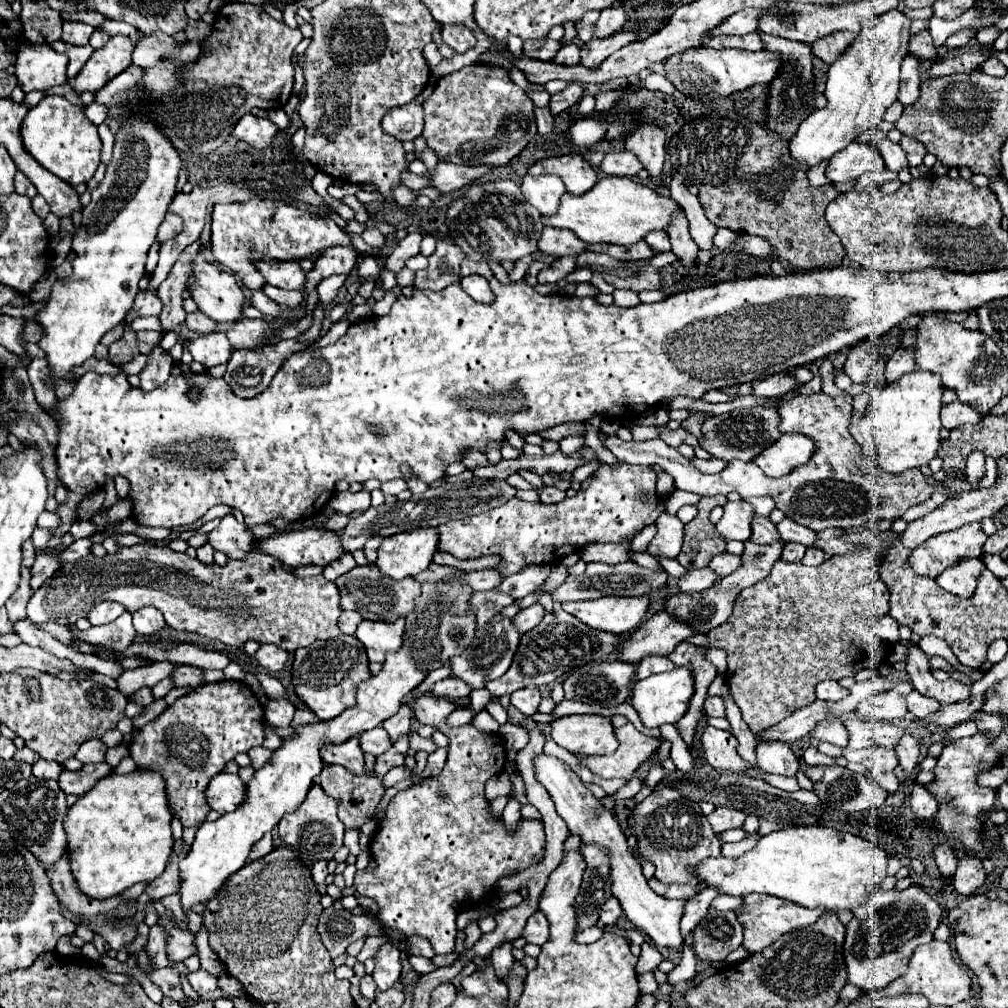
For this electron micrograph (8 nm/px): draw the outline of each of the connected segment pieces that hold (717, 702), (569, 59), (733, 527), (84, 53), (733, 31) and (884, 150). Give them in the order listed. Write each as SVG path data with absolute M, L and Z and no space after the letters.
M707 697L705 699L705 713L709 717L725 717L725 705L721 697Z
M575 43L563 45L553 61L559 65L577 65L579 63L579 47Z
M729 501L715 529L725 541L747 541L751 537L751 515L753 507L747 501Z
M65 45L65 53L69 57L69 77L75 77L81 67L87 63L87 59L93 53L91 45L83 45L83 47L75 47L75 45Z
M763 9L739 11L735 15L731 15L729 19L725 19L725 23L721 23L719 27L715 27L707 37L713 37L713 35L747 35L747 33L753 33L753 31L757 31L761 15L763 15Z
M881 139L881 141L873 141L879 149L879 153L883 155L883 161L885 161L885 167L891 169L891 171L901 171L903 167L909 167L907 163L907 157L905 157L905 151L897 145L897 143L891 143L889 139Z

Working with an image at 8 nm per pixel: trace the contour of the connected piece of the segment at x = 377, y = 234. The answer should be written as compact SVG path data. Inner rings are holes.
M367 227L361 235L363 235L365 243L369 243L371 247L383 247L385 245L385 235L375 227Z

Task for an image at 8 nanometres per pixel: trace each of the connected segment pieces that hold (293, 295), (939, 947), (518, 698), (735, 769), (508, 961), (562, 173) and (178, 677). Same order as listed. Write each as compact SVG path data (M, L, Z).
M265 285L263 293L271 301L275 301L277 305L283 305L283 307L289 307L289 309L297 309L305 301L301 291L285 291L285 289L279 289L279 287L273 287L273 285Z
M931 941L927 945L919 945L909 961L909 969L903 977L891 981L885 989L879 989L877 995L891 997L891 995L903 995L903 993L917 993L925 995L929 1003L935 1005L955 1005L969 997L971 993L971 975L965 967L959 965L957 957L951 953L951 947L947 941Z
M519 689L519 691L511 693L511 705L517 707L527 717L537 713L539 701L541 701L539 689Z
M707 727L703 737L703 753L707 763L715 771L731 771L731 773L741 773L751 769L753 765L743 761L737 753L737 739L729 731L721 731L715 727Z
M503 941L503 945L495 947L495 951L491 953L491 963L495 967L495 973L499 975L499 979L503 981L509 975L509 969L513 965L513 941Z
M563 155L537 161L529 167L529 173L535 177L545 173L559 175L567 191L573 195L587 193L597 183L597 171L581 155Z
M181 665L171 677L175 679L175 685L177 685L177 687L193 687L193 689L197 689L197 687L201 685L203 671L201 671L199 667Z

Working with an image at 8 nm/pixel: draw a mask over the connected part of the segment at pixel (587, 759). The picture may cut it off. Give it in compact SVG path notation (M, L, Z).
M629 721L623 727L615 729L615 737L619 741L619 747L613 755L603 755L603 757L579 755L577 757L581 765L585 765L591 773L595 773L601 779L611 779L611 777L629 779L635 773L635 769L645 759L649 759L649 755L661 745L657 737L647 737L639 733Z

